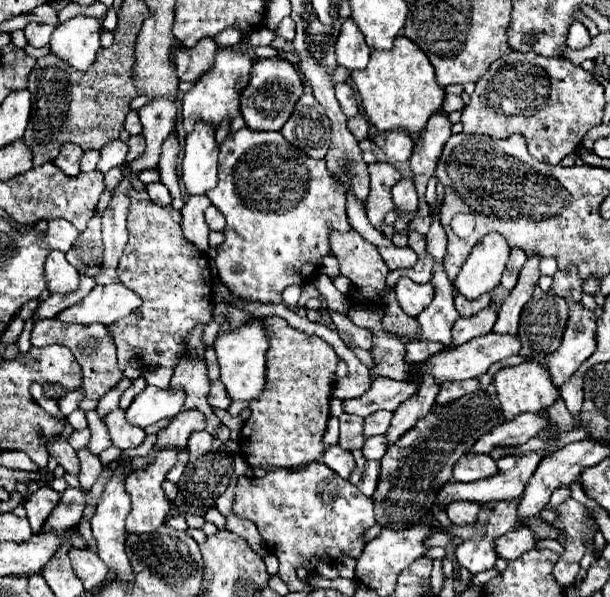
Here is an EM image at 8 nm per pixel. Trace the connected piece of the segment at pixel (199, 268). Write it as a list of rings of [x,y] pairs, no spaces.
[[[146,189],[130,193],[128,245],[118,265],[120,281],[140,295],[140,309],[126,319],[112,323],[110,337],[118,351],[118,367],[174,367],[190,329],[212,321],[212,279],[210,263],[200,249],[190,243],[180,227],[180,213],[150,201]]]

